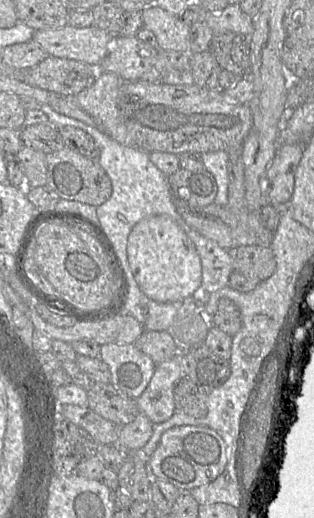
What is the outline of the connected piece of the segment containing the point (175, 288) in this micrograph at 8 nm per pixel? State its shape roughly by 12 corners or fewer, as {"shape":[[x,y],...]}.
{"shape":[[168,216],[138,221],[129,267],[157,302],[201,292],[199,254]]}

